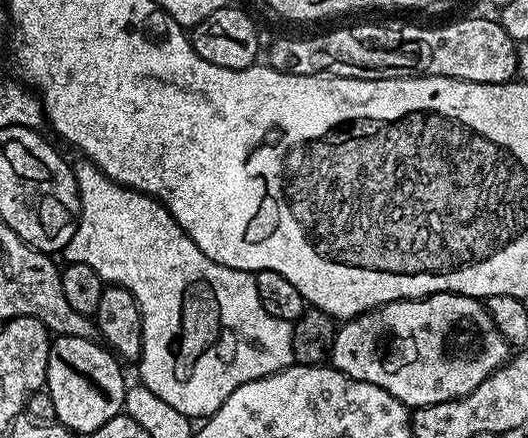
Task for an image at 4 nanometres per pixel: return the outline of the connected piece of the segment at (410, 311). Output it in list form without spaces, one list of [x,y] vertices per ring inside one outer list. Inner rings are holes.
[[[432,293],[430,297],[420,297],[409,301],[390,301],[387,305],[379,306],[378,309],[370,309],[368,313],[363,313],[360,317],[344,320],[336,328],[329,348],[329,364],[332,369],[341,371],[358,381],[373,383],[377,387],[389,391],[389,395],[393,395],[398,401],[408,407],[436,405],[437,403],[445,403],[446,401],[455,401],[459,397],[469,395],[469,391],[476,389],[489,374],[500,369],[508,359],[509,346],[507,340],[503,338],[501,331],[497,331],[497,327],[489,315],[486,304],[482,300],[474,297],[466,297],[460,293]]]

